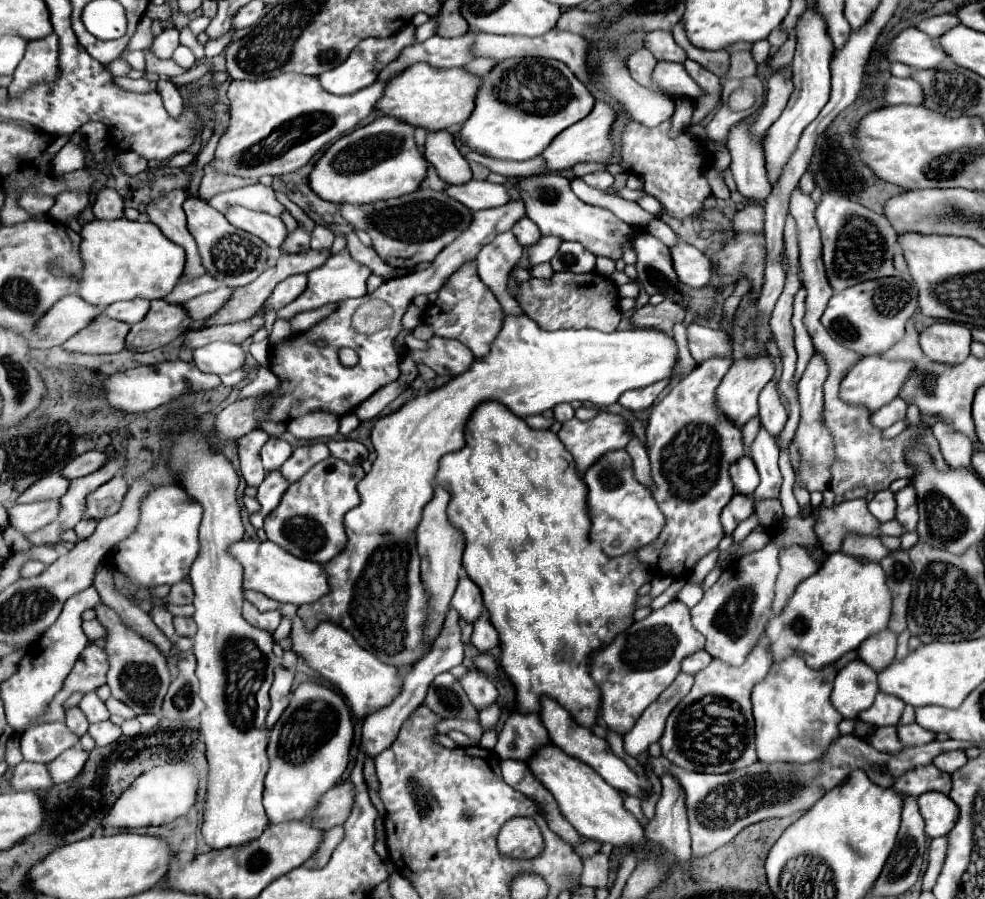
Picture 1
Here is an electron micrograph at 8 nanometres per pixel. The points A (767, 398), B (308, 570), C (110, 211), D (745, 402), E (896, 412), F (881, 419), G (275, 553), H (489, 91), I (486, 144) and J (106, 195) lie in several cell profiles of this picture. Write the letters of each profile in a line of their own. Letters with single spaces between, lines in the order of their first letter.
A
B G
C J
D
E F
H I

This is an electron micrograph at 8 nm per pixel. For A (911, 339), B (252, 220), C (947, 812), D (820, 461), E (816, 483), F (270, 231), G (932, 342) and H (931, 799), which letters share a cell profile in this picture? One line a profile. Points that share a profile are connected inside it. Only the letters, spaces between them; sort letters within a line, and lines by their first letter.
A
B F
C H
D E
G

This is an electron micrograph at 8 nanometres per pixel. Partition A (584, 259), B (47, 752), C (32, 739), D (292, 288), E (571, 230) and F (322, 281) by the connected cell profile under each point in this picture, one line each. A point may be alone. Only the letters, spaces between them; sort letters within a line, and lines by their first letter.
A
B C
D
E
F

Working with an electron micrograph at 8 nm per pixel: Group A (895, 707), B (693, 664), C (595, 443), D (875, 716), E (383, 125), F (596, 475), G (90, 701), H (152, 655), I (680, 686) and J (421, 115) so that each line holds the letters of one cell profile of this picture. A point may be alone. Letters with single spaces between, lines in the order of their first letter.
A D
B
C
E
F
G
H
I
J

